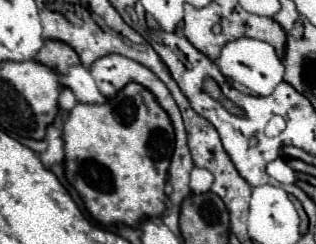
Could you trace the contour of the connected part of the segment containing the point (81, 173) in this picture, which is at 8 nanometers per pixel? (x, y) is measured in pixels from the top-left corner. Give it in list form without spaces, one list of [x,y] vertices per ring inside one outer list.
[[[138,83],[126,85],[114,99],[104,105],[78,103],[64,123],[64,169],[68,183],[80,193],[88,213],[102,225],[124,223],[138,227],[148,217],[160,217],[166,209],[166,173],[174,151],[174,129],[168,115],[154,97]]]

